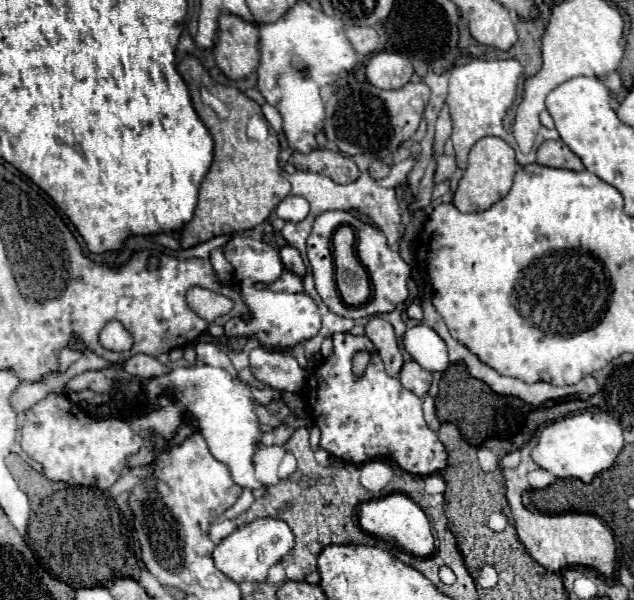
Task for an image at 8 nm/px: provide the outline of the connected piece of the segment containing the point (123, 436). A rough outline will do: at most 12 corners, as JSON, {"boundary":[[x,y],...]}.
{"boundary":[[52,392],[22,450],[42,474],[108,490],[142,448],[122,418]]}

